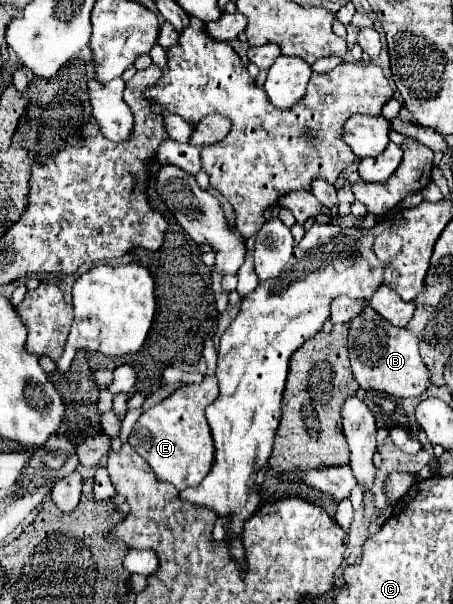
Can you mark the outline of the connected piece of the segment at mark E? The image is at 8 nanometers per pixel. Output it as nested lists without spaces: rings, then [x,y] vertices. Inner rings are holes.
[[[207,372],[201,384],[185,384],[175,390],[169,398],[159,402],[157,406],[145,410],[133,432],[129,436],[129,444],[143,456],[147,464],[151,464],[155,476],[159,480],[171,482],[177,490],[187,486],[199,486],[199,482],[207,476],[213,464],[213,440],[209,432],[209,424],[205,420],[205,408],[217,396],[217,380]]]

